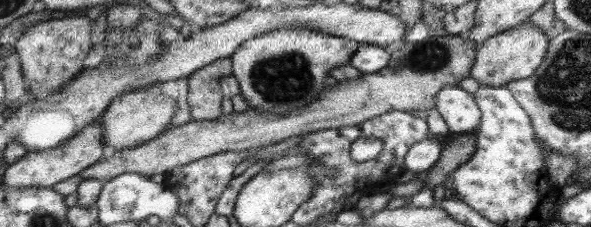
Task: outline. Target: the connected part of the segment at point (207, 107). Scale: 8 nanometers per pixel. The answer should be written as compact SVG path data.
M220 58L193 72L187 81L190 121L212 121L220 114L220 81L231 75L231 59Z

